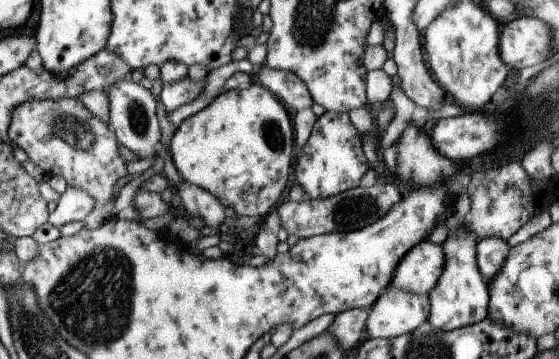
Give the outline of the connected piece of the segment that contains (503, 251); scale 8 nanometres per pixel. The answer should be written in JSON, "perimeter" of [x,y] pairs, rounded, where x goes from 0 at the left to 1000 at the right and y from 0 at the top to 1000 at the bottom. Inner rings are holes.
{"perimeter":[[[869,660],[853,671],[853,749],[868,783],[877,783],[894,752],[911,691],[905,669],[891,660]]]}

